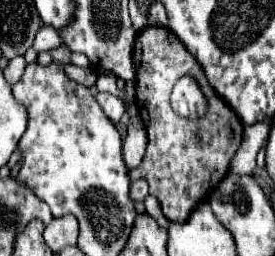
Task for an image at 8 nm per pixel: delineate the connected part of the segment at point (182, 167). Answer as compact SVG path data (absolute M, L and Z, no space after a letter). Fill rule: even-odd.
M147 27L139 31L133 47L133 65L137 77L135 103L145 123L149 143L141 165L129 171L129 177L145 177L149 181L149 195L159 199L165 217L185 221L191 209L209 199L215 185L227 175L229 161L243 137L243 123L229 103L209 85L195 57L187 53L183 43L167 27ZM181 75L193 75L201 83L205 95L211 99L209 113L203 121L187 121L177 117L169 105L171 89Z

